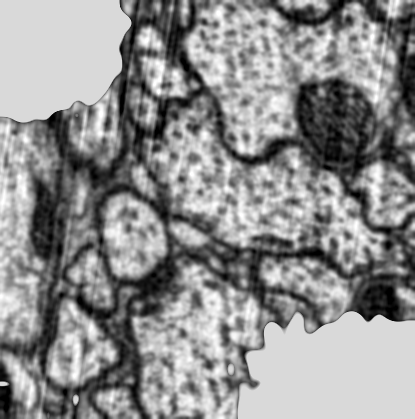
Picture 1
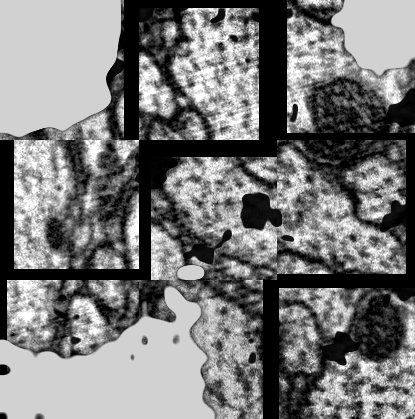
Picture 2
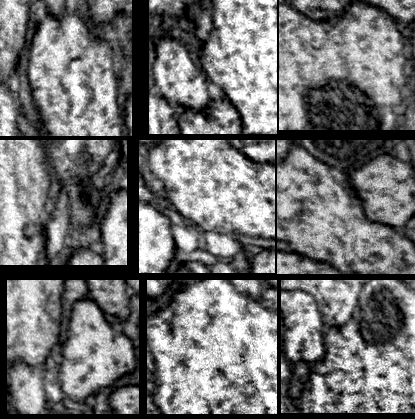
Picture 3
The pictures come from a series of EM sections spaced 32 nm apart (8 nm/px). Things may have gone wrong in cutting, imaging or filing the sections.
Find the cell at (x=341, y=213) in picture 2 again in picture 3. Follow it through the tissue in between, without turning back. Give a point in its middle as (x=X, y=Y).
(x=310, y=208)

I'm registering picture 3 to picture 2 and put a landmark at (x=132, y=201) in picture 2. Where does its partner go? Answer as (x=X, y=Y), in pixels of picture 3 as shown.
(x=107, y=197)

